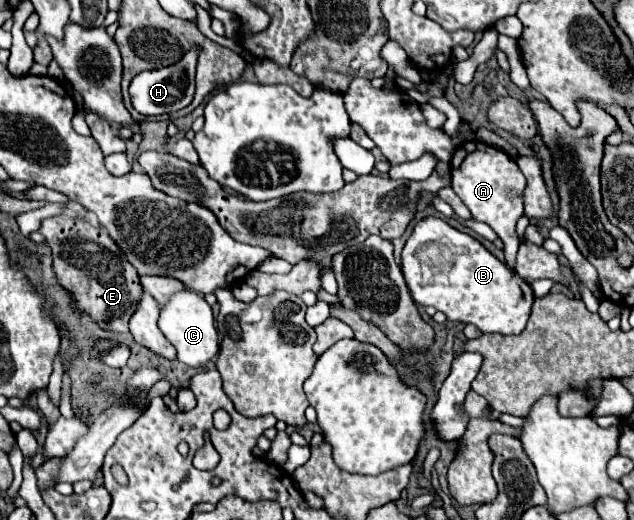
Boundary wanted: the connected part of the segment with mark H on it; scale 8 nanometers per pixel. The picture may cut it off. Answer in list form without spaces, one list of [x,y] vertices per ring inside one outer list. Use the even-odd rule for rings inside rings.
[[[191,49],[179,63],[163,67],[159,71],[143,71],[139,73],[129,87],[131,103],[141,115],[161,115],[161,113],[171,113],[177,109],[183,109],[191,103],[193,99],[193,87],[195,87],[195,61],[197,53]]]

